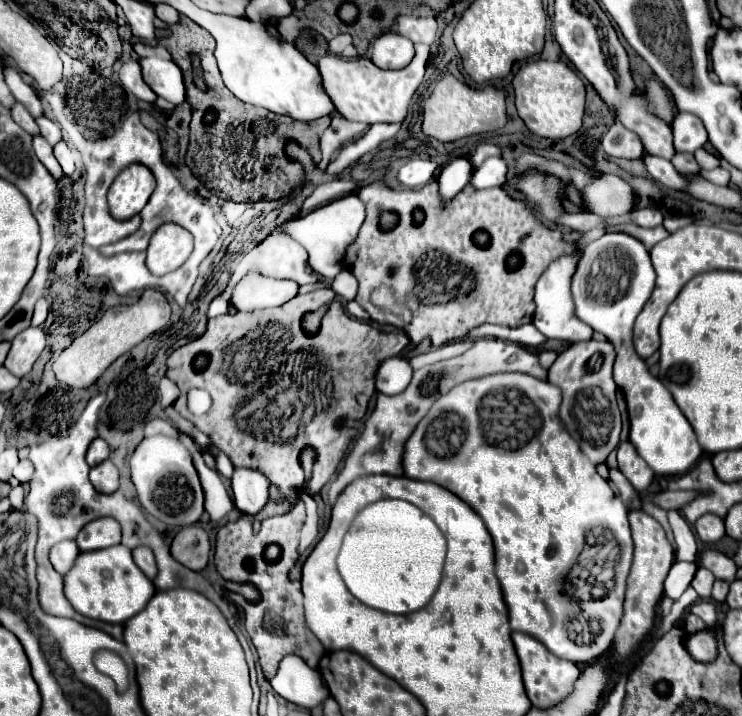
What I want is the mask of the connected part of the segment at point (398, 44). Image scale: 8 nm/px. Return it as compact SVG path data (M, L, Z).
M385 32L373 40L371 60L379 68L399 70L399 68L407 66L413 56L415 56L413 42L397 32Z

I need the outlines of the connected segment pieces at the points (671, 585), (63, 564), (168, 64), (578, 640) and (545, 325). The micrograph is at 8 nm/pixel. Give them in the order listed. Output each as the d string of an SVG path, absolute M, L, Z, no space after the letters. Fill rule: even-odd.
M675 562L669 570L669 576L665 580L665 590L663 596L669 600L679 600L679 596L689 588L693 576L695 576L697 566L691 562Z
M63 540L63 542L53 546L53 550L51 550L51 564L53 564L53 568L59 574L65 576L73 568L77 556L79 556L79 548L77 548L75 540Z
M157 56L143 58L143 80L145 84L161 98L165 98L171 104L185 102L185 86L183 86L183 74L179 66L173 64L173 60L163 60Z
M511 372L463 382L441 396L431 406L429 414L419 422L405 444L403 468L407 478L435 482L447 488L449 492L465 500L483 518L495 544L495 568L505 604L509 608L511 628L535 636L549 652L563 660L569 660L573 664L587 664L611 646L613 636L619 628L627 588L625 582L633 560L633 540L627 520L629 506L611 490L607 480L597 474L595 464L591 464L591 460L581 452L579 444L575 444L571 434L565 430L559 418L559 406L561 390L555 384L535 380L533 376ZM593 526L615 530L615 538L619 540L619 544L623 544L623 560L619 560L615 588L603 600L577 602L563 590L563 580L569 568L575 564L579 552L583 550L583 538L587 530ZM599 620L601 628L585 628L587 622Z
M597 226L589 232L585 232L579 240L577 240L577 252L573 252L571 256L561 256L559 260L555 260L547 272L539 278L537 288L535 288L535 316L533 316L533 324L547 336L547 338L555 338L555 340L565 340L565 342L579 342L579 340L591 340L593 330L579 322L579 318L573 312L573 304L571 304L571 272L575 272L575 264L583 252L583 248L589 244L589 240L595 240L599 236L605 234L605 226Z

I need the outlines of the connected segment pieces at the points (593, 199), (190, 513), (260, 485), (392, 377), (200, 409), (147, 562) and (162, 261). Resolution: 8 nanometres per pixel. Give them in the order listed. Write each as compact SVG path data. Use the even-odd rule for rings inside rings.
M601 174L583 190L583 200L587 210L603 218L631 212L635 204L633 198L635 198L633 188L621 178L611 174Z
M169 436L145 438L137 446L129 464L137 498L151 516L171 526L191 526L199 522L203 514L203 490L191 462L191 454L181 440Z
M235 468L233 474L233 500L241 512L257 514L269 500L269 480L249 468Z
M401 356L385 358L375 374L375 388L381 394L399 394L411 382L411 364Z
M191 390L189 392L189 410L193 414L203 414L211 406L211 398L205 390Z
M147 546L135 548L133 550L133 560L149 580L153 580L157 576L157 564L155 564L155 556L153 556L151 548L147 548Z
M163 224L151 236L147 268L153 276L165 276L185 264L193 252L193 236L179 224Z

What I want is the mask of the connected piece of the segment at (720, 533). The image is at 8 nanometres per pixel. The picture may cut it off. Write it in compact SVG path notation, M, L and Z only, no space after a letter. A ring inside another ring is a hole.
M703 514L695 522L695 530L697 530L697 536L701 538L701 542L707 542L707 544L713 544L725 536L723 518L719 518L715 514Z

